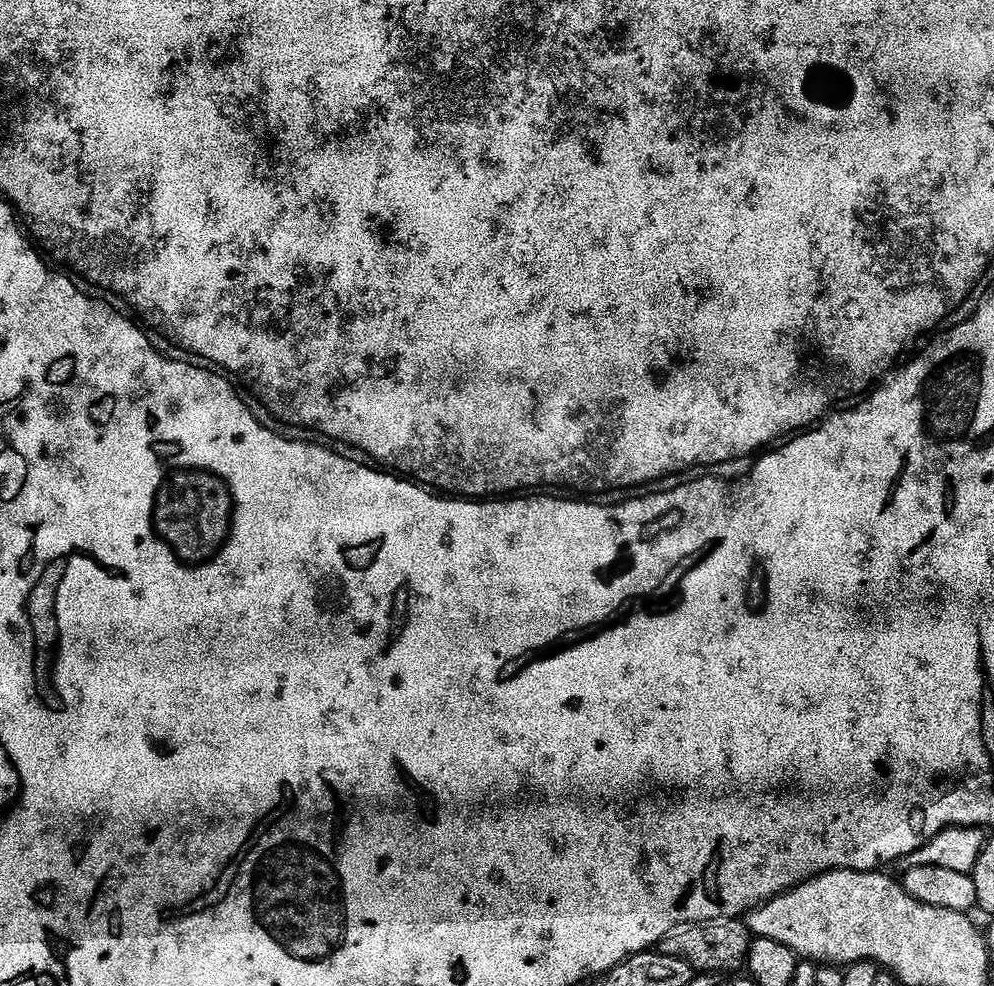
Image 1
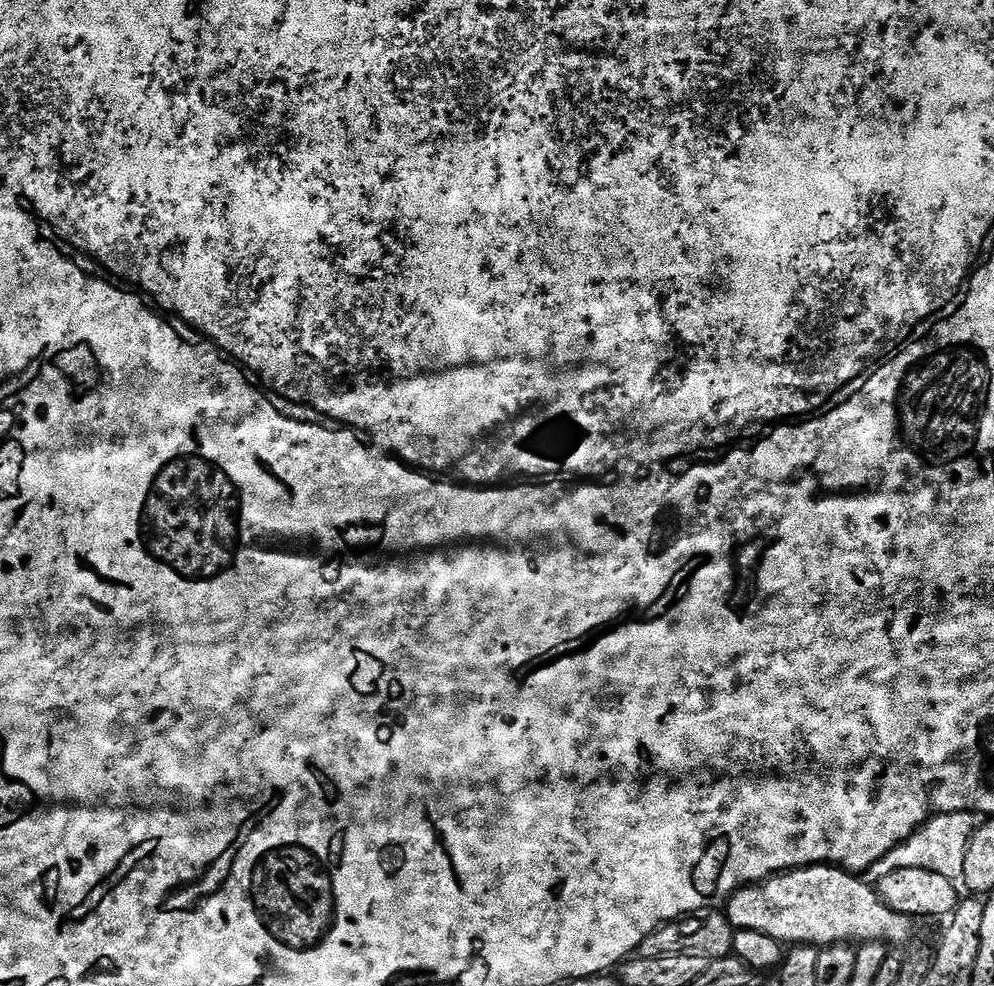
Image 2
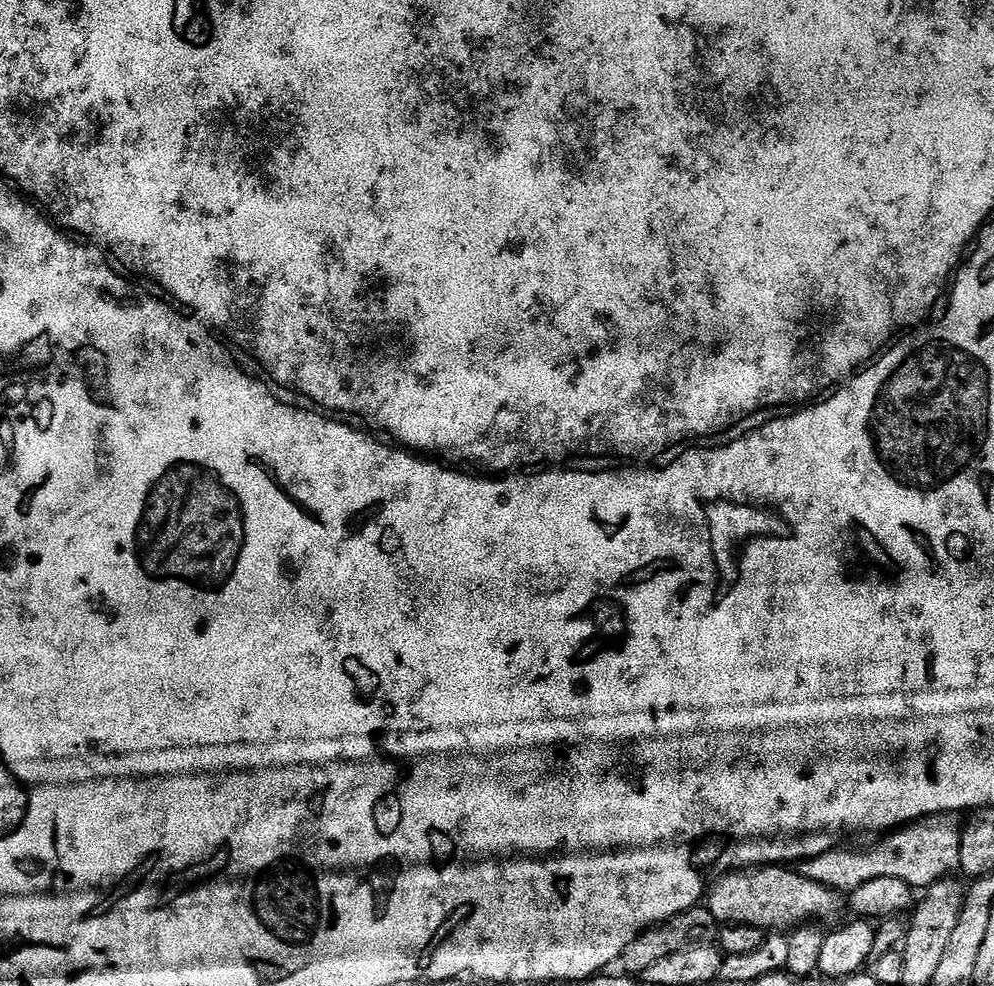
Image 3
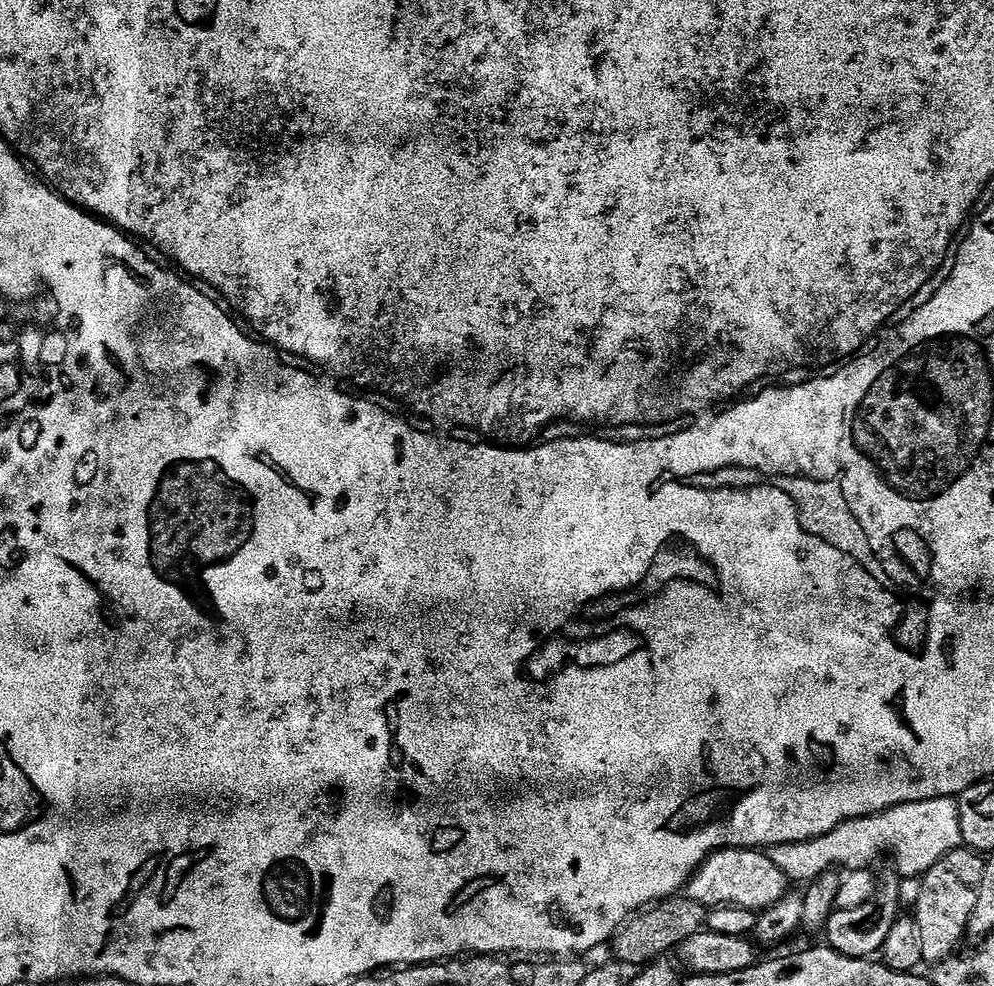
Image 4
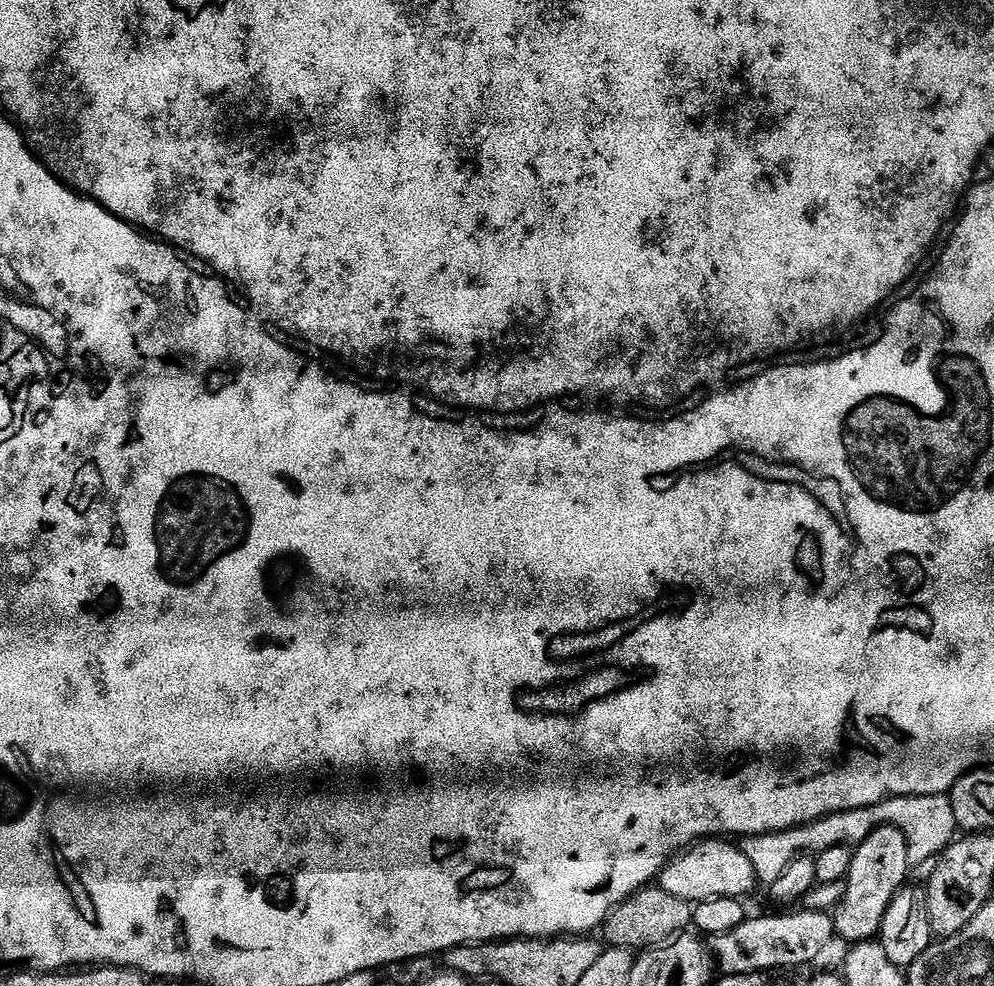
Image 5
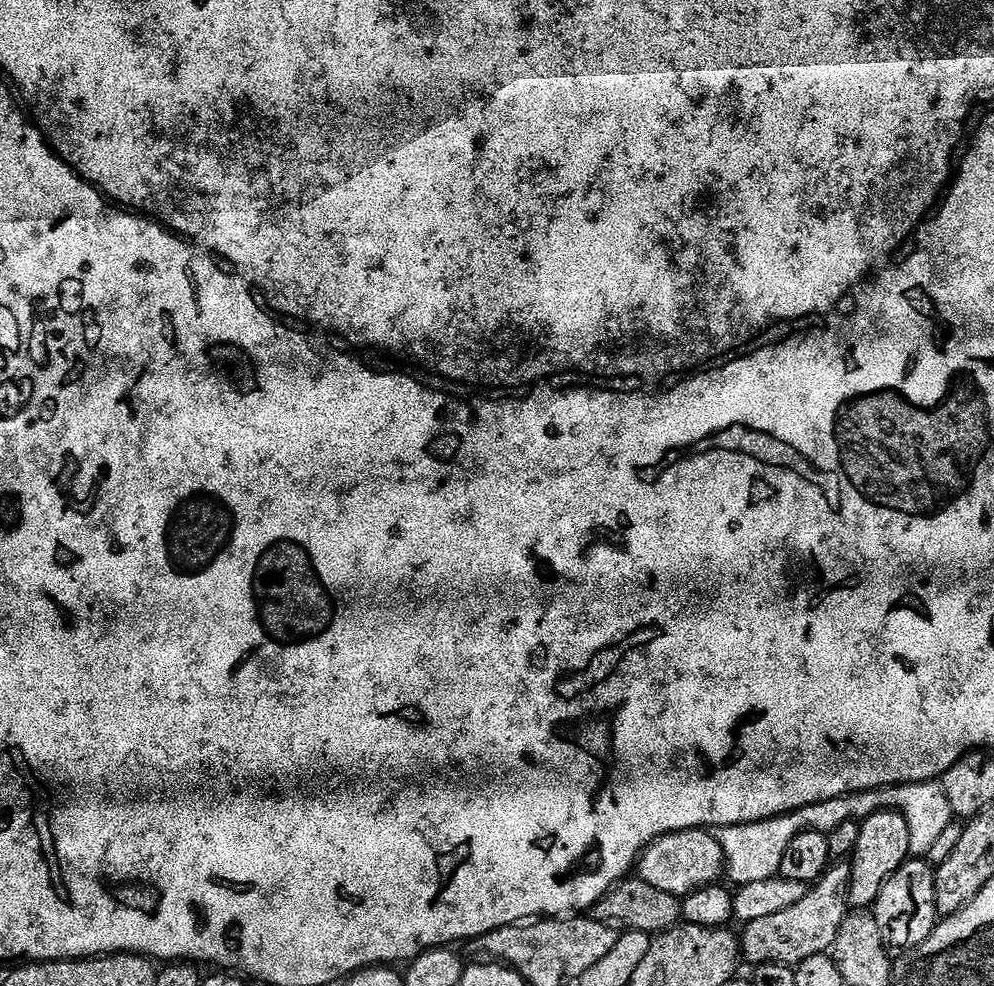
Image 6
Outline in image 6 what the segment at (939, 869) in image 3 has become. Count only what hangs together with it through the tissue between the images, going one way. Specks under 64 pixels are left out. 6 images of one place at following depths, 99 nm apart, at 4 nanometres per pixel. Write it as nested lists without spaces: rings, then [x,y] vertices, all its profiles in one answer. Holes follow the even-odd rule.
[[[934,780],[894,784],[890,788],[871,788],[865,792],[851,792],[842,798],[830,798],[826,802],[818,802],[787,812],[785,816],[719,829],[718,839],[724,847],[727,879],[732,879],[731,883],[736,886],[750,882],[766,882],[766,878],[780,875],[782,857],[790,847],[790,842],[798,838],[798,834],[810,831],[830,833],[838,826],[842,826],[842,822],[851,820],[862,822],[874,814],[889,810],[899,811],[906,818],[910,826],[910,853],[916,858],[927,857],[930,846],[934,846],[936,839],[946,831],[946,826],[954,823],[950,798],[943,783]]]

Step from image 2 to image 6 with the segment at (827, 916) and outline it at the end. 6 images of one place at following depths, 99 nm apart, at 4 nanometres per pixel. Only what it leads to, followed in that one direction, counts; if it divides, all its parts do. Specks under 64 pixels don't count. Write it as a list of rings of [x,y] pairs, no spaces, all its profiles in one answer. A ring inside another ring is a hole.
[[[702,828],[671,832],[658,838],[645,848],[638,861],[639,879],[650,882],[650,886],[658,890],[666,890],[666,894],[681,898],[690,895],[694,890],[705,888],[708,884],[717,883],[725,872],[724,847],[711,831]]]

